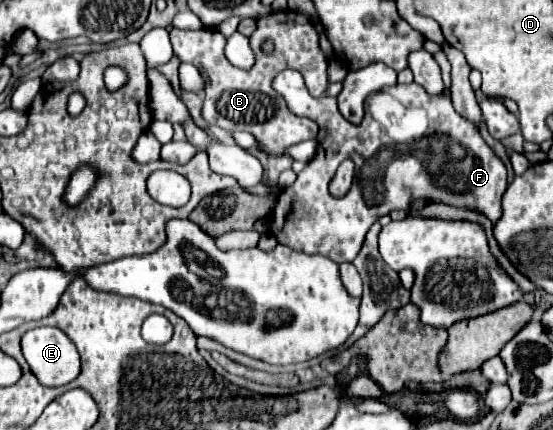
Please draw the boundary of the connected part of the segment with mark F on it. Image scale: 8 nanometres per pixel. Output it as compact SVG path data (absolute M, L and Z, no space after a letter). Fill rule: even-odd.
M295 69L281 71L273 81L273 89L285 97L295 115L311 117L321 127L329 129L329 137L319 143L317 155L297 175L297 181L285 187L277 197L269 219L269 231L275 235L277 243L303 253L325 255L335 263L353 261L365 241L365 233L381 215L393 209L407 211L413 199L425 195L431 201L477 209L493 223L501 217L507 167L485 143L479 129L455 113L447 91L429 95L415 81L395 83L371 93L361 125L353 125L341 117L337 97L311 97L301 73ZM343 155L355 161L355 177L345 197L333 197L329 183Z

